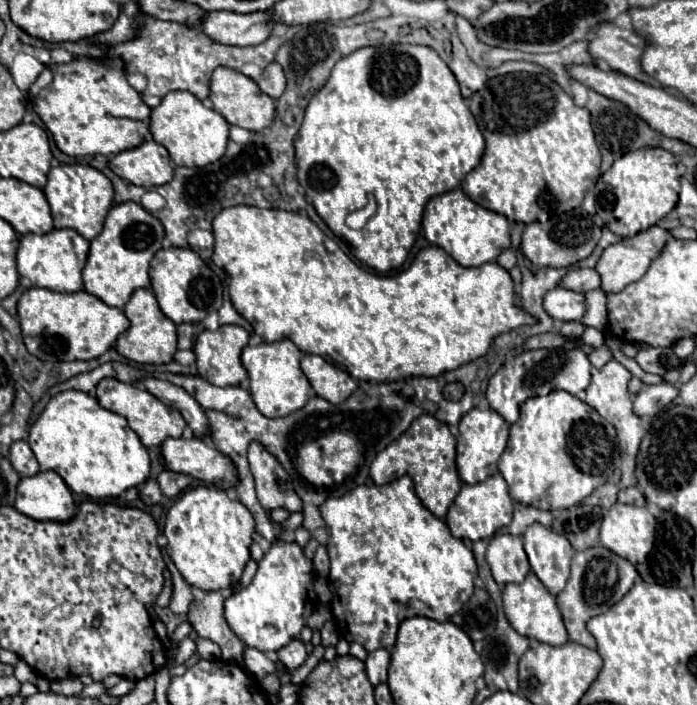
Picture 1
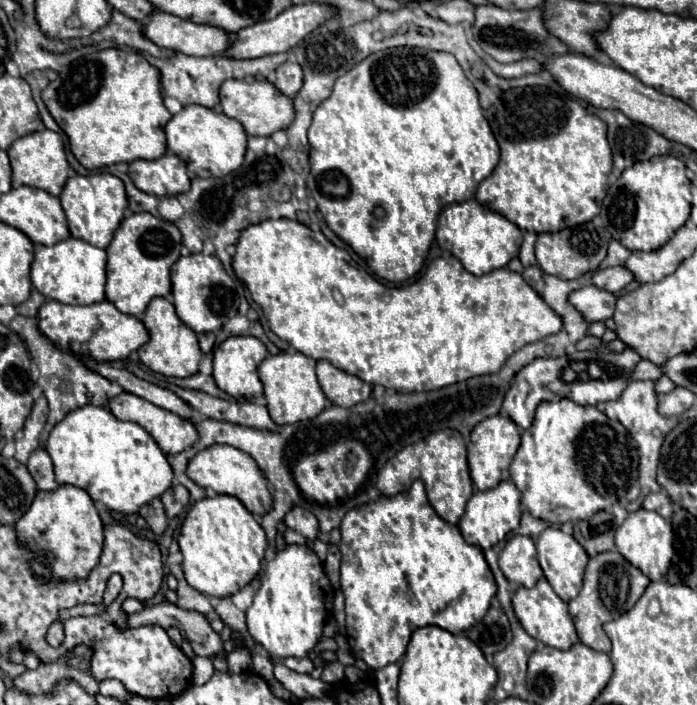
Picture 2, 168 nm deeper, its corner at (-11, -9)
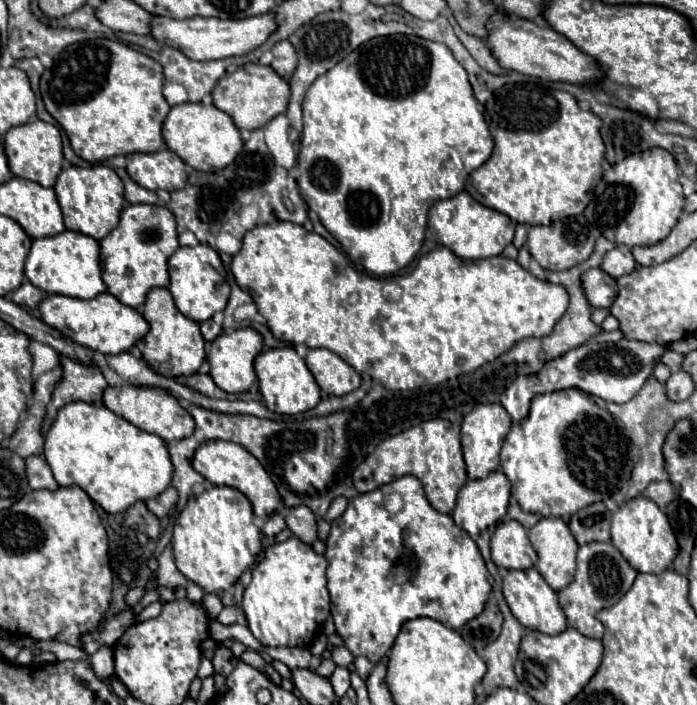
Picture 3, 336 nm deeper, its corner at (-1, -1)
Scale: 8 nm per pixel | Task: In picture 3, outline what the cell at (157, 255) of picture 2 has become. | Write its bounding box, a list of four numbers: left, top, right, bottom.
[100,204,178,308]

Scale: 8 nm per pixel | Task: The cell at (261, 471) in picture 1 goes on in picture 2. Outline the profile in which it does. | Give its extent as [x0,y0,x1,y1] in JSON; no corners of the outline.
[284,506,318,542]

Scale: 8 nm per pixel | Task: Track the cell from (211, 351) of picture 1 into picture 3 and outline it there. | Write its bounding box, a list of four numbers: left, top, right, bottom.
[208,328,262,394]

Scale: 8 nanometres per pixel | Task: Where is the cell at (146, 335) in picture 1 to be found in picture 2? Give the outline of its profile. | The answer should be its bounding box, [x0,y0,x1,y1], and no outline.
[140,298,202,378]

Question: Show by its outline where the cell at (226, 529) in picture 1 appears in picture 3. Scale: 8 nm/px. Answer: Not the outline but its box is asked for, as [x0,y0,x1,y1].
[174,486,260,592]

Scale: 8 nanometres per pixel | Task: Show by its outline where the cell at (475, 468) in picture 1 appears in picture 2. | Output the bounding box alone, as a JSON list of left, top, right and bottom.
[468,414,520,490]

